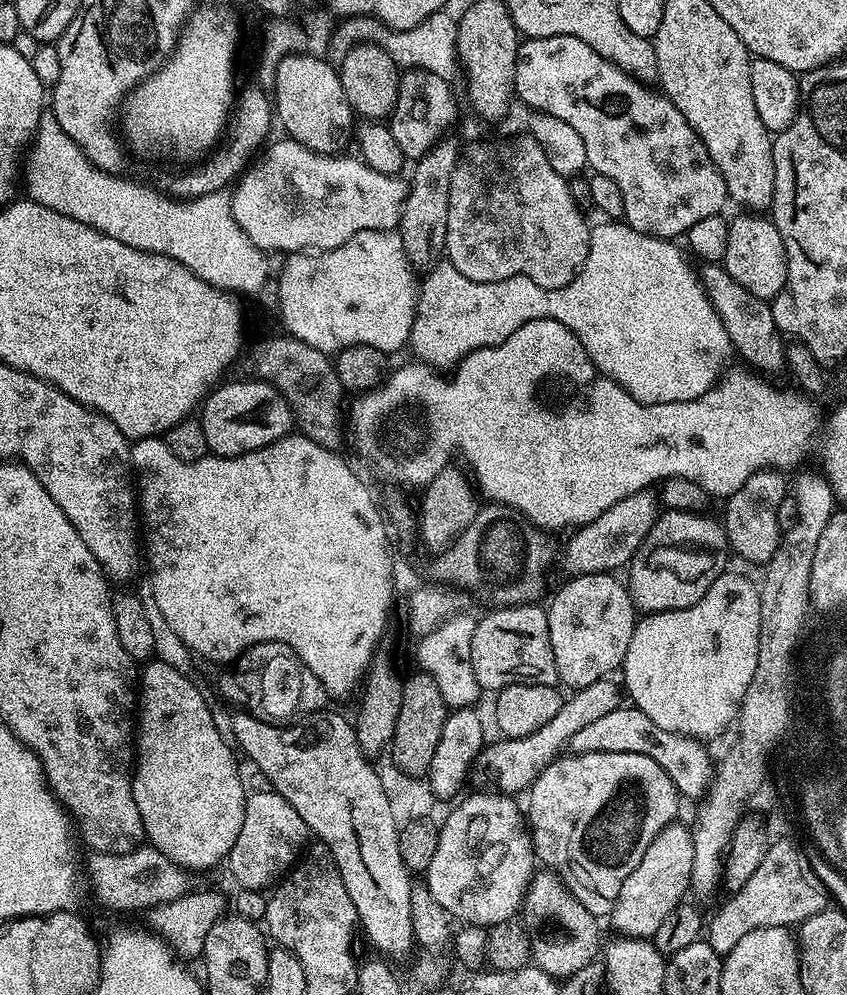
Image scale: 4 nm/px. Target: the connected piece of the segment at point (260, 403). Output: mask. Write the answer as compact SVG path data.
M244 379L248 380L236 380L233 384L221 383L202 401L198 419L202 431L206 433L206 446L211 455L241 456L262 450L293 431L292 407L283 394L264 380Z

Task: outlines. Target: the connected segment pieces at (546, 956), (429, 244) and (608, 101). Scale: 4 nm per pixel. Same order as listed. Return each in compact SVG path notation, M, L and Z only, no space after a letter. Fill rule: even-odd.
M551 870L537 871L528 883L528 889L524 891L522 924L527 929L529 942L532 944L531 959L536 967L548 975L557 978L572 976L601 955L602 939L600 940L600 928L596 925L599 924L597 917L592 916L590 910L586 910L582 902L578 902L578 898L574 898L567 884L563 884L559 876Z
M444 136L413 165L414 170L411 178L408 178L398 231L404 249L415 265L431 265L444 252L446 223L449 217L450 178L461 154L462 148L459 148L457 140Z
M528 38L521 43L516 55L514 92L518 100L529 104L533 113L562 118L562 122L578 133L578 138L586 145L588 168L597 176L612 179L618 190L622 190L624 220L629 226L659 240L675 241L683 237L694 222L721 215L725 211L724 203L729 203L730 197L726 182L718 166L714 166L702 138L698 138L690 122L686 122L682 110L678 110L663 91L653 88L602 58L598 50L590 50L582 38Z

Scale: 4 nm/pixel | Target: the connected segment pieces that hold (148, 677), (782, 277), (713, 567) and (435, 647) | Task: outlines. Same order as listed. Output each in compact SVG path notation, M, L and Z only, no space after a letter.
M153 658L143 665L138 672L138 731L134 736L134 771L132 774L132 793L134 803L138 806L138 814L142 814L142 826L147 843L151 847L157 848L166 858L170 858L185 870L192 868L212 868L216 863L227 861L231 853L231 847L237 841L238 834L241 833L243 822L244 804L246 799L246 789L240 781L240 768L236 765L237 753L233 745L220 733L220 728L216 725L216 720L212 717L212 712L208 709L208 700L200 693L200 688L184 672L179 672L172 664L167 664L161 658Z
M744 210L741 216L731 217L728 229L730 239L726 241L726 254L722 261L723 268L729 272L739 286L744 286L750 294L771 302L782 290L788 273L788 259L782 242L782 234L778 234L776 223L767 215L757 214L752 210Z
M668 510L657 515L656 523L652 525L646 539L640 543L640 548L630 561L627 569L626 587L632 593L632 603L636 605L641 613L650 612L673 612L689 608L698 603L702 597L714 586L714 582L729 567L728 535L724 532L723 523L712 516L703 516L700 510L689 510L677 512Z
M464 612L453 616L419 639L417 665L435 678L443 700L452 710L473 707L478 704L477 700L482 695L480 683L474 676L473 662L470 661L470 645L477 619L467 614Z

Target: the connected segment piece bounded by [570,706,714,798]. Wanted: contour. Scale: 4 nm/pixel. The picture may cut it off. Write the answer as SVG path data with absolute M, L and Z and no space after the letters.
M621 706L610 710L610 714L590 722L583 730L574 734L570 748L573 753L601 752L602 754L646 754L646 758L654 758L662 770L674 782L677 793L681 797L703 797L709 791L714 780L714 764L708 757L701 741L695 736L684 736L681 732L662 730L662 726L654 726L642 710L634 706Z

